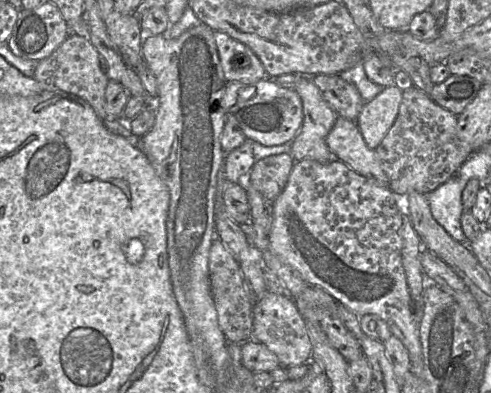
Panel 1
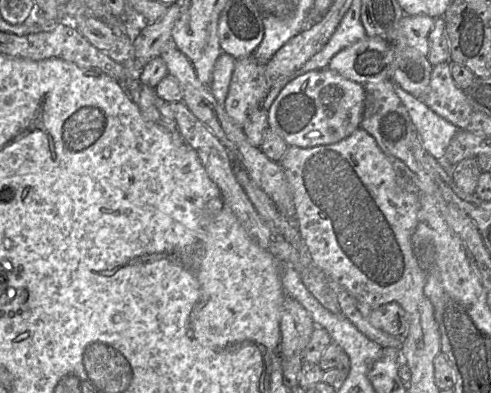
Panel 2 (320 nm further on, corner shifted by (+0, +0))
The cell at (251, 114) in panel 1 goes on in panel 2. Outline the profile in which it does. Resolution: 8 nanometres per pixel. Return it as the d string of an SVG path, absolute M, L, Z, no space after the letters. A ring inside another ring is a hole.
M312 70L290 80L280 91L268 111L269 127L289 146L311 148L337 143L360 127L366 92L363 84L351 81L334 70Z

